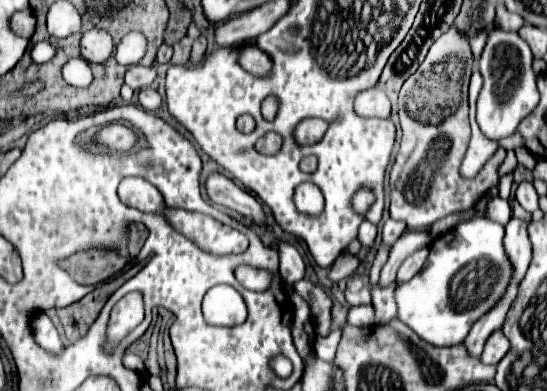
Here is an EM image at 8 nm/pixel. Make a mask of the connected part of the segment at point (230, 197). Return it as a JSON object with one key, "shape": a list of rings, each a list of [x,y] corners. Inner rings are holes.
{"shape":[[[211,172],[205,182],[205,188],[211,202],[241,212],[245,216],[253,216],[257,222],[263,222],[261,204],[247,190],[239,188],[231,178],[223,176],[221,172]]]}

